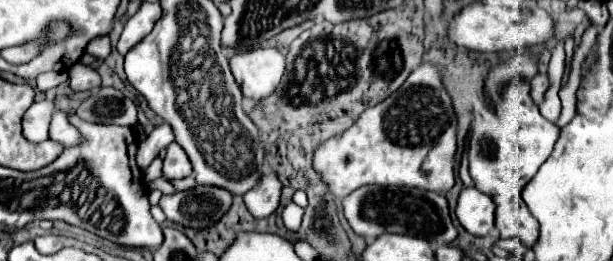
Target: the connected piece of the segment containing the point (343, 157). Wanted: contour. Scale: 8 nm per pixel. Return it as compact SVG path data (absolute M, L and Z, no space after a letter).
M422 63L388 99L368 107L344 133L320 143L312 167L336 199L364 185L422 187L446 193L454 187L456 131L458 121L442 71L434 63Z

